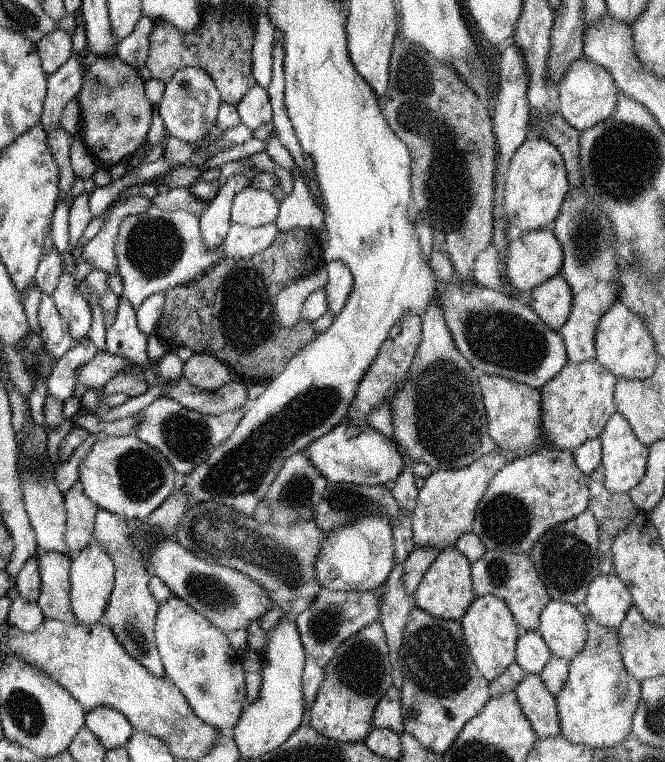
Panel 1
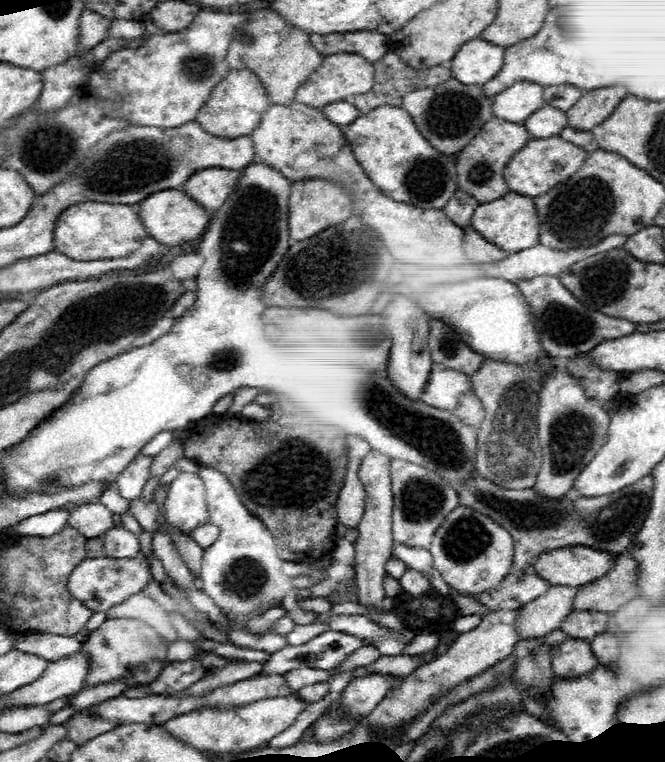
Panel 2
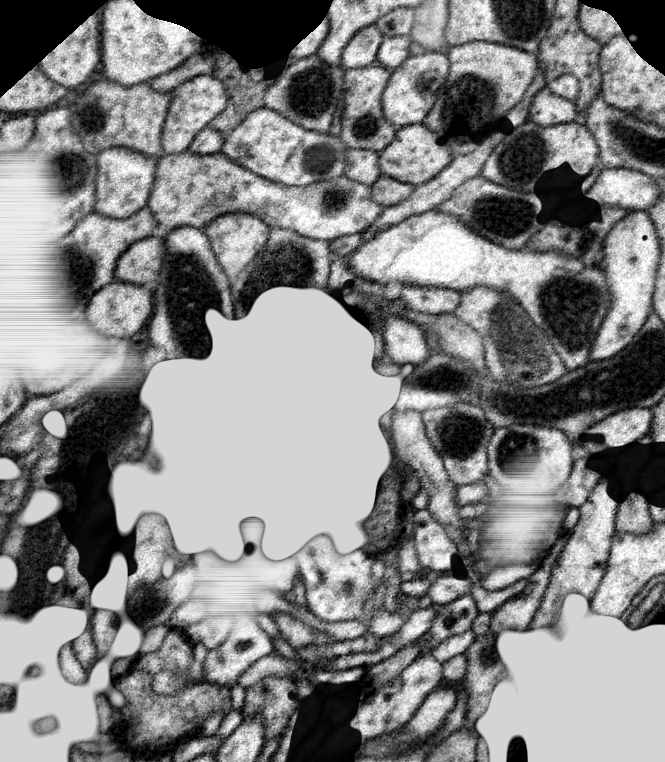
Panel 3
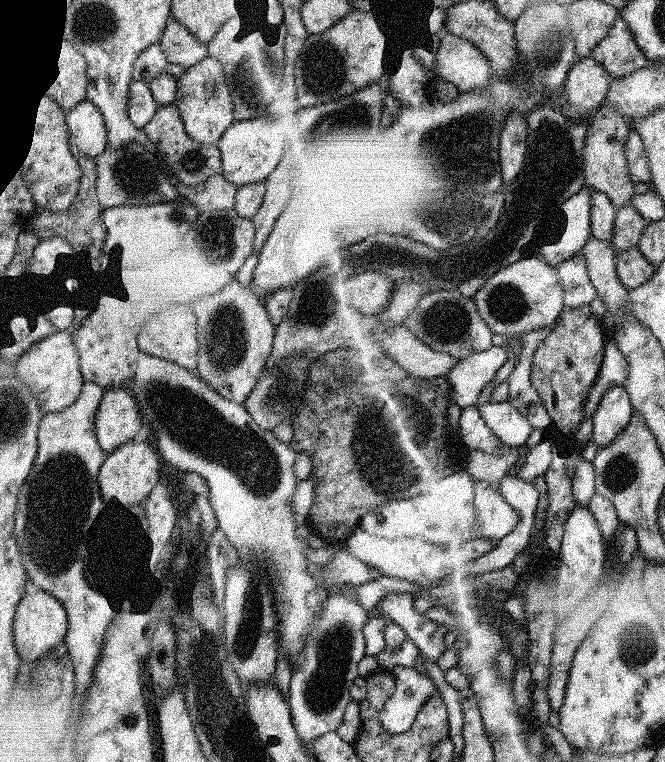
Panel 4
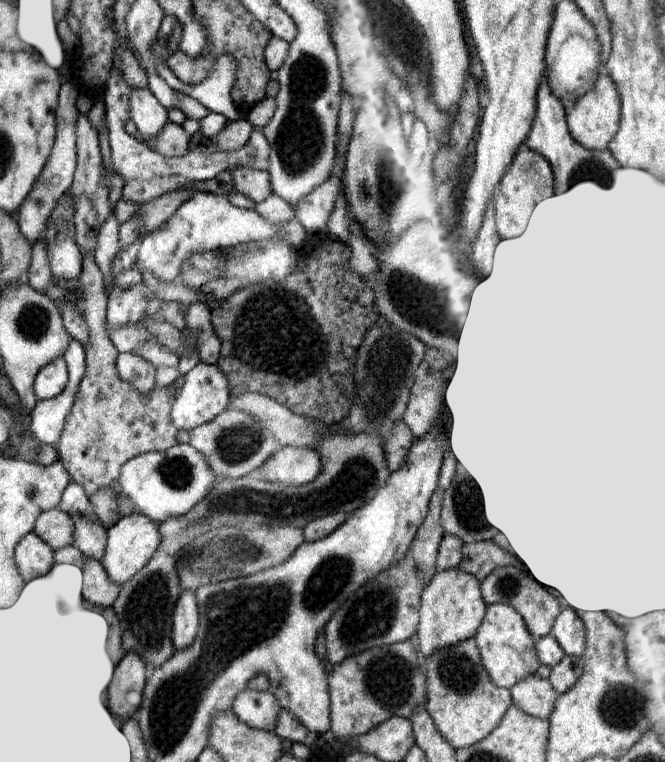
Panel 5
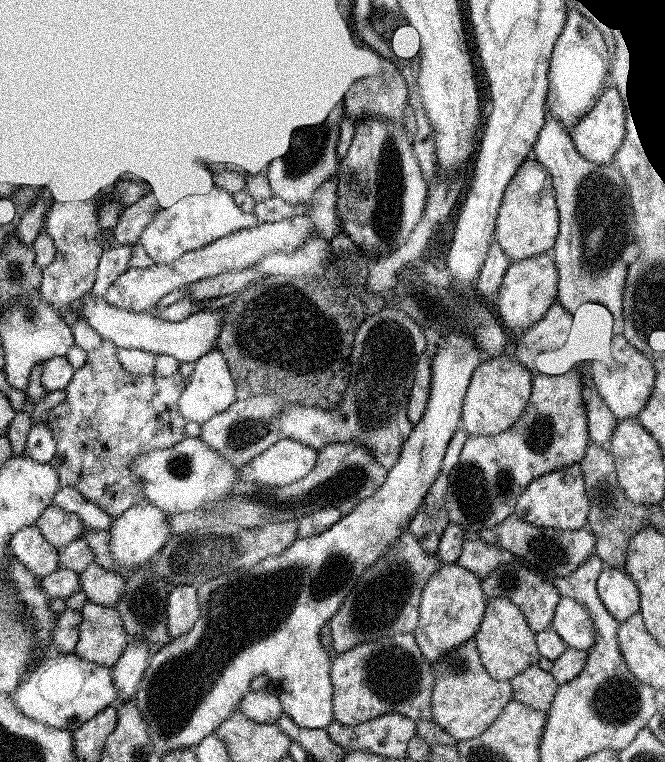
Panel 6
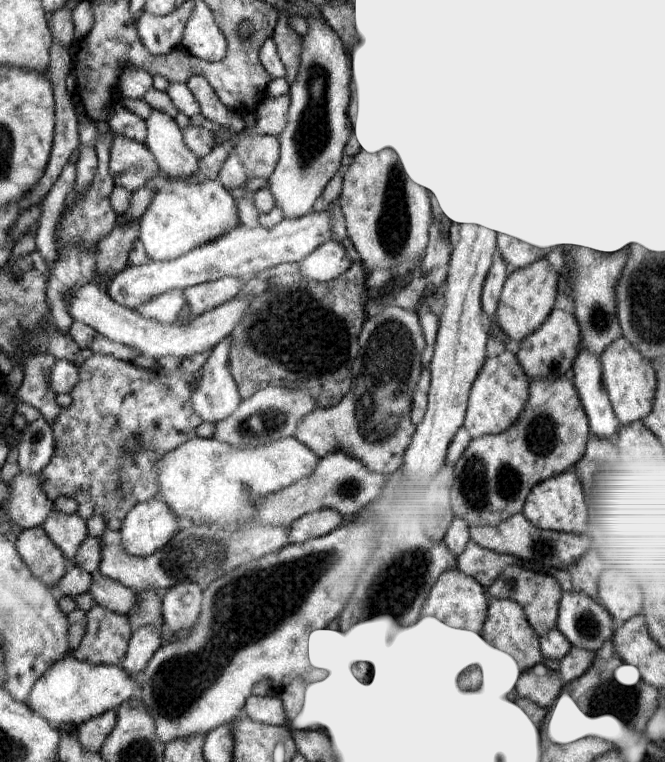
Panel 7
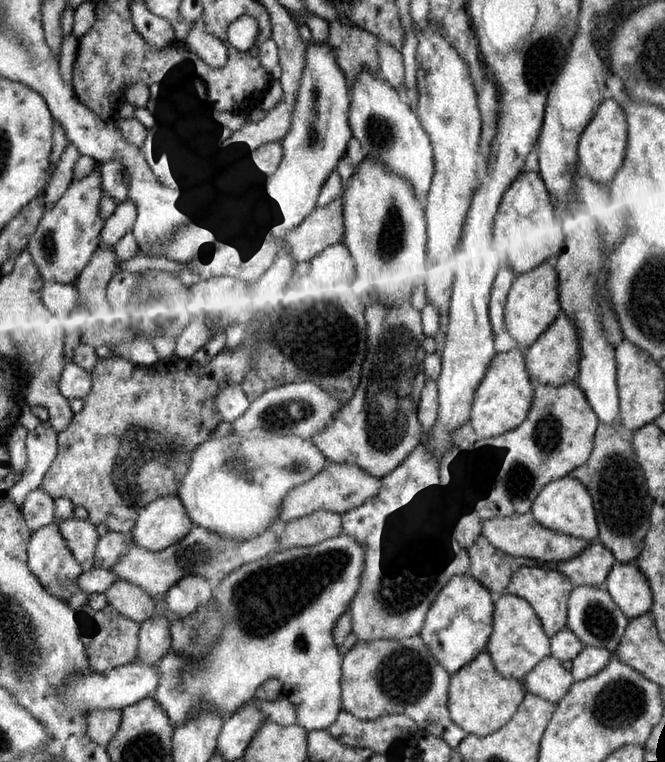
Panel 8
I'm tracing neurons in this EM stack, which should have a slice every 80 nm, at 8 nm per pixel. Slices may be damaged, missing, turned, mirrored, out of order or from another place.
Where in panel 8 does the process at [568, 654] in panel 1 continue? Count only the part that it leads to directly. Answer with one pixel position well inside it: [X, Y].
[593, 617]

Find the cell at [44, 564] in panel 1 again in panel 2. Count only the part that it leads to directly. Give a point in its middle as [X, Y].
[610, 593]

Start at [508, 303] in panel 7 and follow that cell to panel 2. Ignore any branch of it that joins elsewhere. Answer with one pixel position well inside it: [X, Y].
[170, 215]

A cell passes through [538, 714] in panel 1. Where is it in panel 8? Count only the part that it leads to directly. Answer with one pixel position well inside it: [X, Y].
[548, 680]

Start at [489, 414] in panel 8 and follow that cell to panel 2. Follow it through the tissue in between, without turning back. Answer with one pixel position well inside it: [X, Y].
[315, 204]

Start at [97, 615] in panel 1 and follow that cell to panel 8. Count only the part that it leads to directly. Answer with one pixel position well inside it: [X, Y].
[163, 524]

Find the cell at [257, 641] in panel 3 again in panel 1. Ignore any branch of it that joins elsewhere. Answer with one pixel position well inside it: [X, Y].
[189, 110]

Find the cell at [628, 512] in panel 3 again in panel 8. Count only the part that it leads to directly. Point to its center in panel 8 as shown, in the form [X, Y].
[81, 536]

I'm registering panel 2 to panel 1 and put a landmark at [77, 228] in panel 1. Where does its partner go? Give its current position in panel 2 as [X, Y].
[244, 666]

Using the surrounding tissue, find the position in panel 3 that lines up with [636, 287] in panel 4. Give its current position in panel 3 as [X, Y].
[619, 519]

